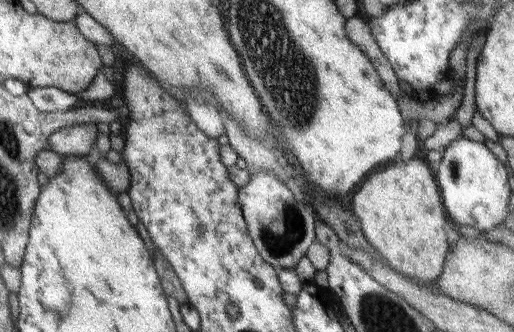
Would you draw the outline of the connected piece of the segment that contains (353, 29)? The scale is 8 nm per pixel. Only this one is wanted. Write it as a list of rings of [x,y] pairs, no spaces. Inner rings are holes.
[[[353,17],[346,21],[345,31],[348,38],[356,44],[356,46],[359,46],[365,52],[365,55],[373,62],[377,73],[383,80],[384,86],[392,93],[392,96],[396,98],[396,102],[398,102],[399,97],[404,94],[398,85],[399,78],[396,76],[386,55],[381,51],[369,24],[360,18]]]

